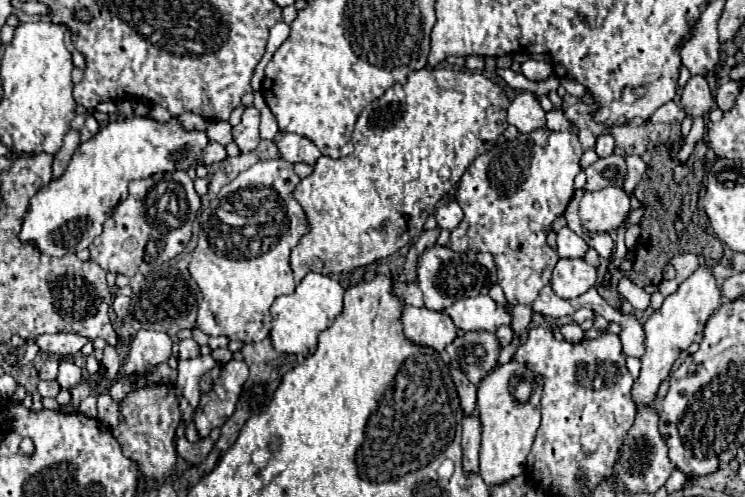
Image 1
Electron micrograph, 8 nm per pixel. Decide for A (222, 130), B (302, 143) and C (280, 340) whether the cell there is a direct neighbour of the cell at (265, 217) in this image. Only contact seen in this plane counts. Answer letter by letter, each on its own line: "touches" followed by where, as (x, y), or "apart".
A: apart
B: touches (286, 161)
C: touches (271, 306)

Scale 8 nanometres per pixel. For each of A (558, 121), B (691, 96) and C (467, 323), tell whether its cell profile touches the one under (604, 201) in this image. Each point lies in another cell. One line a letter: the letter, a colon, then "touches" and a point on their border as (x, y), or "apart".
A: apart
B: apart
C: apart

